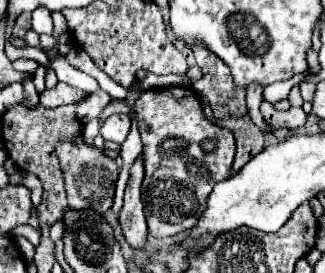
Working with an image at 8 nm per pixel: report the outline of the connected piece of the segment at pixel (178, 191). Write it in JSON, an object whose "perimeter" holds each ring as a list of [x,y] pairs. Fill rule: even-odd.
{"perimeter":[[[153,88],[139,94],[133,108],[127,102],[111,100],[111,104],[99,114],[105,120],[111,114],[137,114],[137,128],[143,140],[145,180],[141,198],[145,206],[149,234],[155,238],[169,238],[195,226],[207,194],[211,194],[215,182],[231,176],[231,164],[235,156],[235,138],[229,130],[215,126],[203,116],[201,102],[191,88]]]}

